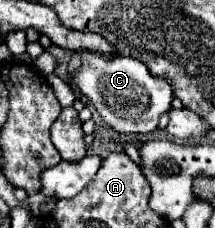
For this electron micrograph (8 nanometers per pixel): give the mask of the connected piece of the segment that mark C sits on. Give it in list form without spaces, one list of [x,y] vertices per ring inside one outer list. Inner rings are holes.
[[[83,52],[81,56],[83,66],[75,72],[75,82],[113,130],[121,134],[149,134],[157,130],[159,118],[171,108],[173,90],[169,82],[149,74],[149,68],[131,56],[105,58],[97,52]]]

